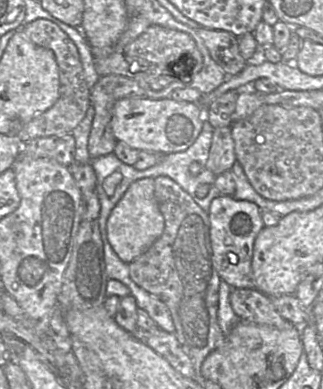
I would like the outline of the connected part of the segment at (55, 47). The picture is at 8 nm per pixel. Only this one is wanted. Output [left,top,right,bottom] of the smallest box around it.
[16,19,91,143]

